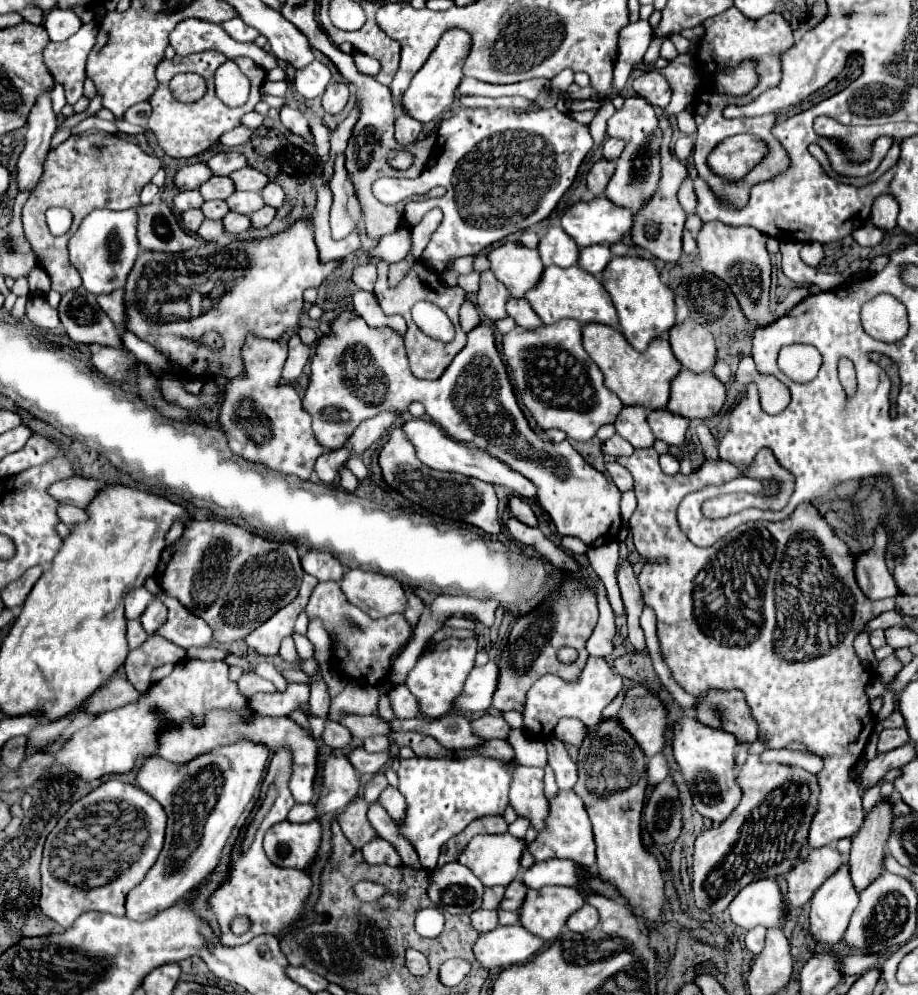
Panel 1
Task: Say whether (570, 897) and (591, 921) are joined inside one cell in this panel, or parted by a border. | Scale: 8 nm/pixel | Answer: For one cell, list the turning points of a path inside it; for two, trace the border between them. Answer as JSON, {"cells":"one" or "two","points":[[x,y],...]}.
{"cells":"two","points":[[565,929],[567,919],[575,911],[581,909],[581,907],[583,907],[583,905],[587,901]]}

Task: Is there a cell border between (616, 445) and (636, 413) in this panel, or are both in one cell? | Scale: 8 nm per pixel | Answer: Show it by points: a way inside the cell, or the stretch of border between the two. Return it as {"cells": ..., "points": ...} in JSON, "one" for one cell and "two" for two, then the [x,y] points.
{"cells":"two","points":[[616,434],[621,435],[623,439],[629,441],[629,443],[631,443],[631,445],[633,445],[633,447],[636,448]]}

